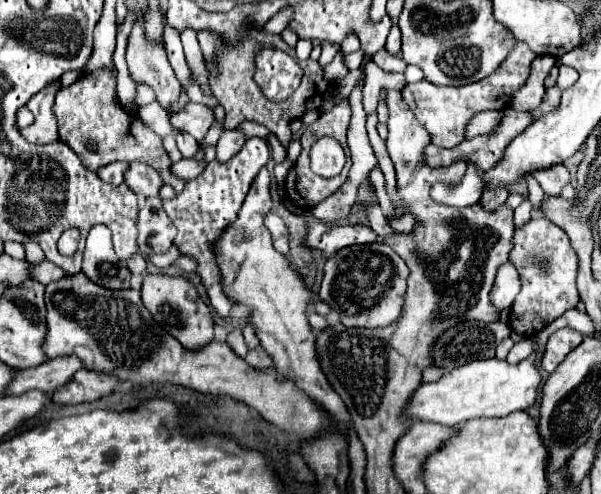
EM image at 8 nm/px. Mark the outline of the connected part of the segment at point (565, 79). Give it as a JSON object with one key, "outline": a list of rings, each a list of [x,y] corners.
{"outline":[[[559,69],[559,77],[557,77],[557,85],[559,89],[567,89],[577,81],[577,71],[575,69]]]}

